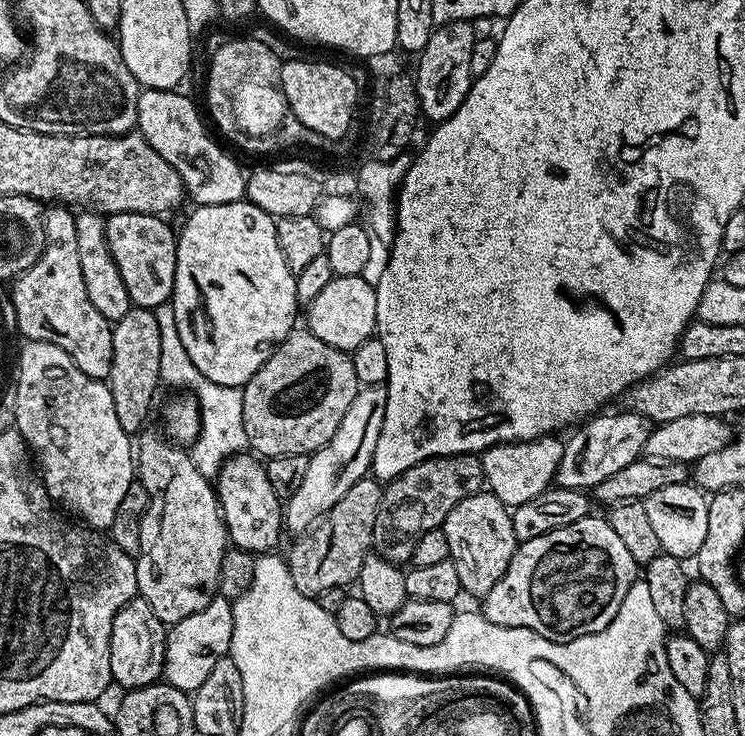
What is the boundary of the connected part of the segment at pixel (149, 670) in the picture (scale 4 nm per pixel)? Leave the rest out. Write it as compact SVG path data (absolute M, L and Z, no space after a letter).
M137 594L118 614L114 614L114 626L110 630L110 674L117 685L121 684L121 689L131 690L150 686L157 683L164 675L164 655L168 645L168 632L166 625L150 610L150 602L146 602L144 597Z

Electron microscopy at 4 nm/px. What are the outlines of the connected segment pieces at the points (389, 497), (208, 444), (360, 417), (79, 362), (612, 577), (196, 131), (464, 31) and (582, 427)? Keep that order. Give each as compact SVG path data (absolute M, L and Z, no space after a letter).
M470 452L426 458L410 466L410 470L387 481L384 488L378 518L374 518L372 547L375 555L386 558L392 564L407 565L417 538L426 534L426 530L441 527L446 514L450 514L462 498L470 498L484 487L484 461Z
M171 303L158 306L154 311L158 318L158 334L162 334L160 379L165 385L185 384L188 387L185 389L200 401L200 437L190 446L190 455L194 466L198 466L198 474L214 478L230 457L248 448L246 430L242 422L244 389L218 386L205 378L198 366L190 362L190 354L186 354L186 346L182 346L182 338L178 338L178 326L174 322Z
M378 384L361 387L356 393L354 402L350 402L350 410L346 410L342 422L338 422L338 430L334 430L334 438L330 438L326 446L322 446L317 452L308 456L310 467L302 477L298 491L284 504L284 527L289 533L293 532L293 537L299 538L313 531L316 525L328 515L328 511L340 501L342 494L346 494L346 490L350 490L354 482L365 479L369 475L374 458L374 446L378 446L378 434L382 434L382 418L386 418L387 397L387 387Z
M52 206L44 216L44 252L36 262L22 275L16 277L10 288L14 310L17 312L15 331L25 337L25 341L41 340L58 346L70 354L70 358L86 374L95 380L107 381L110 374L110 362L114 362L114 342L112 341L112 324L90 302L86 294L86 282L82 282L82 266L78 263L78 230L76 216L68 206Z
M589 514L578 518L576 524L562 526L562 530L550 530L550 534L542 534L538 538L519 541L516 545L514 558L510 560L510 566L506 568L506 574L498 580L498 586L494 586L494 590L490 590L490 594L483 596L482 604L484 605L482 605L482 611L484 617L498 626L534 630L542 638L550 638L551 640L577 640L583 636L601 632L603 628L610 626L614 614L618 614L618 610L630 590L630 586L637 579L638 566L634 562L633 556L630 555L630 550L626 550L626 542L622 542L622 538L618 538L618 534L614 534L614 526L610 526L603 515L595 516L595 514Z
M143 89L138 100L137 131L177 170L193 205L226 205L245 199L245 171L210 136L197 106L179 92L173 89Z
M466 20L439 25L433 31L430 42L426 42L424 49L418 53L417 60L420 61L416 64L414 79L425 121L439 122L450 118L472 89L474 77L470 70L470 54L474 54L474 42L478 38L478 32L472 28L475 27Z
M619 410L613 416L597 414L581 423L572 437L564 440L562 462L556 468L555 483L562 488L595 490L610 474L618 474L630 462L641 459L646 438L650 438L653 421L642 414Z

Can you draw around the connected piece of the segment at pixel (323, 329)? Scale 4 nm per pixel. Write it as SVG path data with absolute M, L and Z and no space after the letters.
M333 276L330 283L318 294L318 298L306 305L306 312L307 331L322 338L326 346L334 346L350 354L358 346L362 346L362 342L373 339L376 335L376 286L364 281L362 276Z

